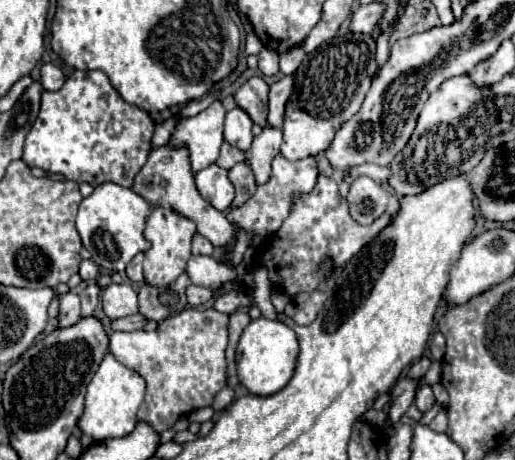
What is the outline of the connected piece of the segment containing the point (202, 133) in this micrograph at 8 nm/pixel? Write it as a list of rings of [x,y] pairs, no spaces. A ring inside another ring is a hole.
[[[216,100],[200,114],[180,120],[176,126],[170,144],[176,148],[188,146],[194,172],[200,172],[218,160],[220,146],[224,142],[224,116],[226,110],[222,102]]]

